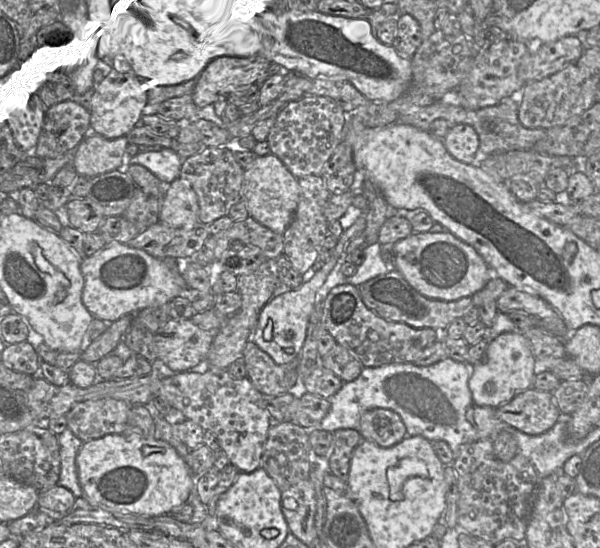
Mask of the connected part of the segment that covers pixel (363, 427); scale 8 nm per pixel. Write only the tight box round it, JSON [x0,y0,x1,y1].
[359,408,407,448]

